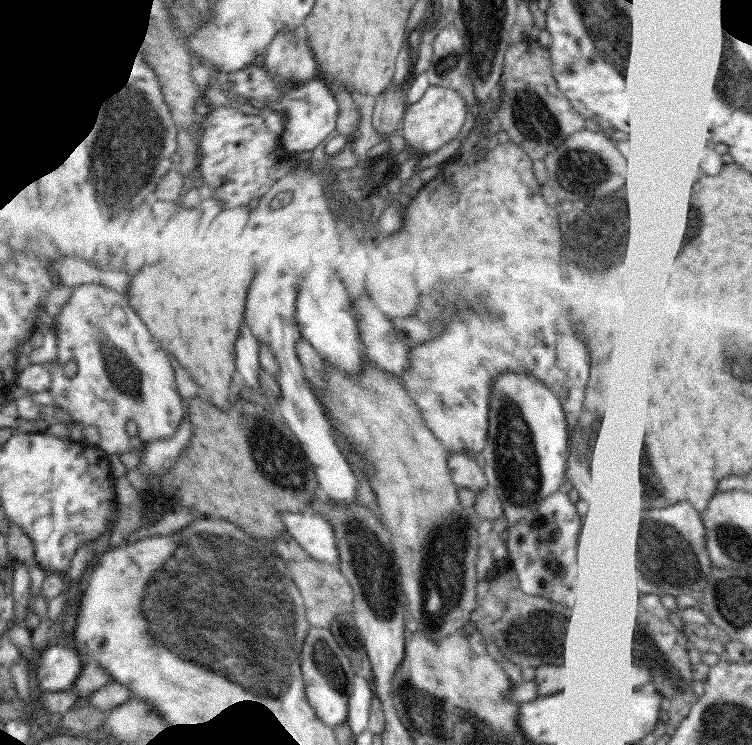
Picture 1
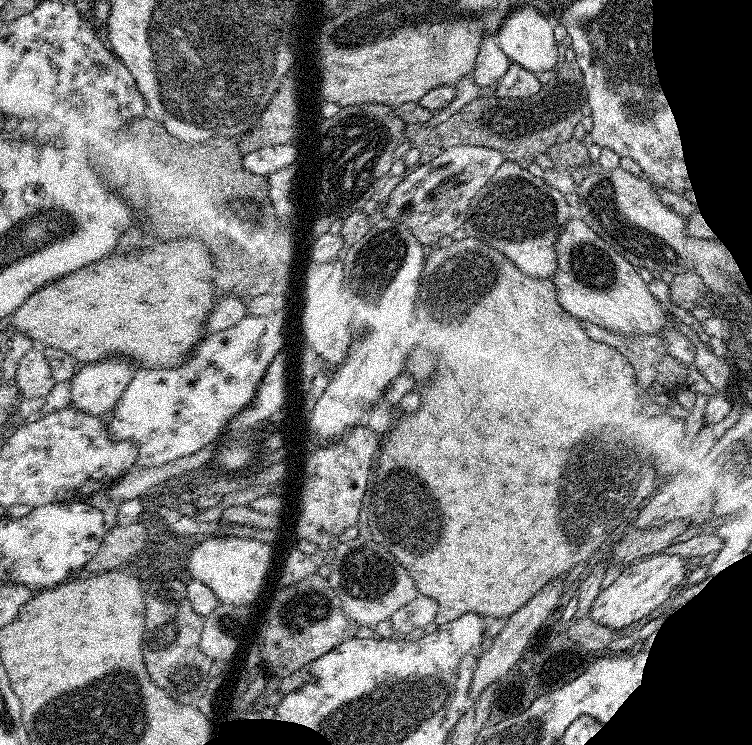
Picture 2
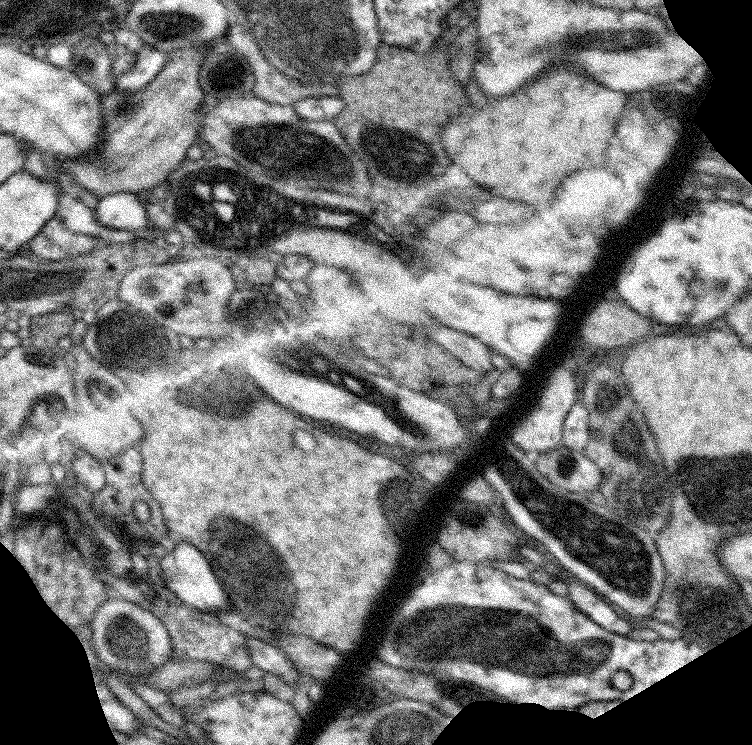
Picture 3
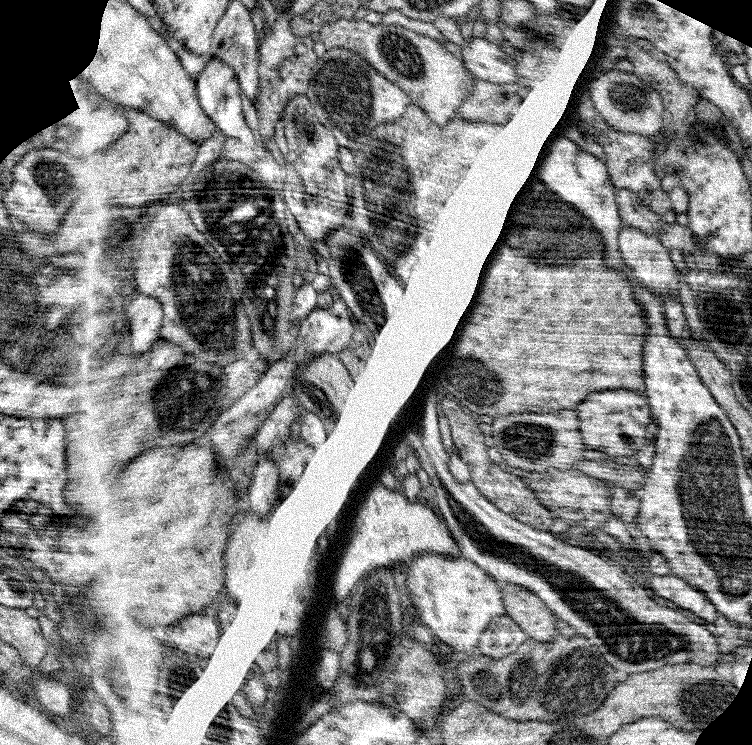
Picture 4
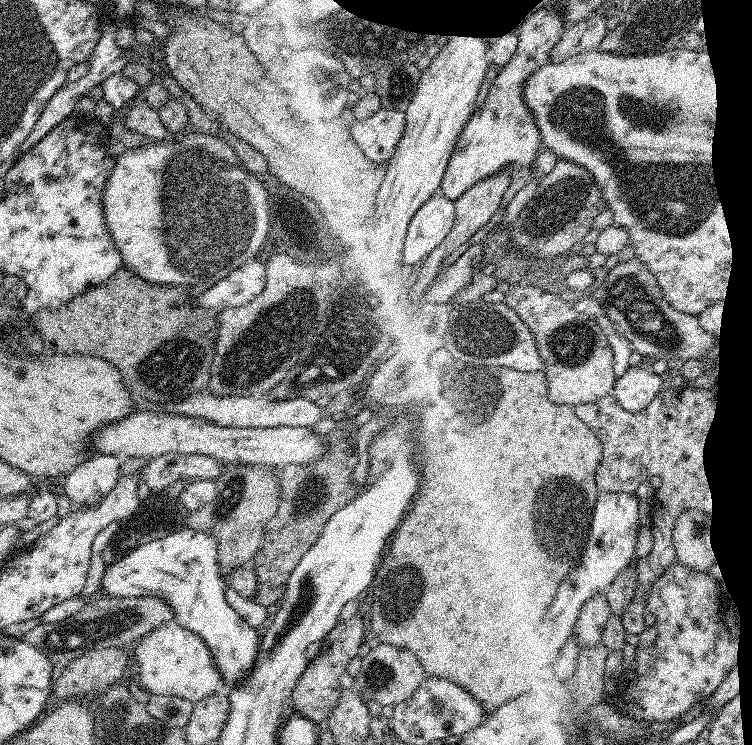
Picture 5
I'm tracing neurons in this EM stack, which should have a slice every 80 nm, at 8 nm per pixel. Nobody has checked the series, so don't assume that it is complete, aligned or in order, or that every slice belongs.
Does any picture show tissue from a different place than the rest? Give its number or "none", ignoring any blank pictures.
none

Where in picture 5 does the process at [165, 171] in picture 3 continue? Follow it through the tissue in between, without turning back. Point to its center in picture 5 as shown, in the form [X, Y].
[213, 65]

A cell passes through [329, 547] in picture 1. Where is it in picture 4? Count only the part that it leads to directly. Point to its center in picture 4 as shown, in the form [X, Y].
[145, 313]

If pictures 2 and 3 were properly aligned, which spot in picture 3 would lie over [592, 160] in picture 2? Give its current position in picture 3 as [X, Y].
[31, 339]

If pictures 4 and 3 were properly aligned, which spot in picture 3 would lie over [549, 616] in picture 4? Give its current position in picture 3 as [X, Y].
[570, 482]

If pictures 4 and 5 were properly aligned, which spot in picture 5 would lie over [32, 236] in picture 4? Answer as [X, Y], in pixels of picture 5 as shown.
[267, 127]

